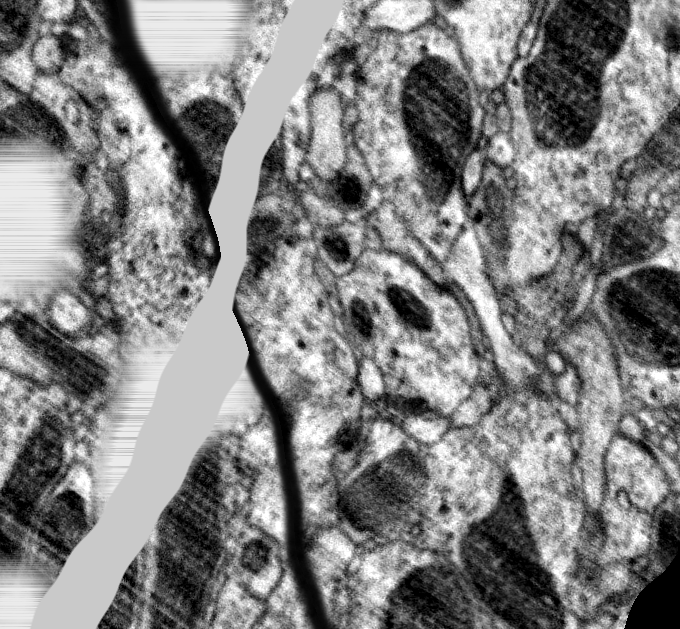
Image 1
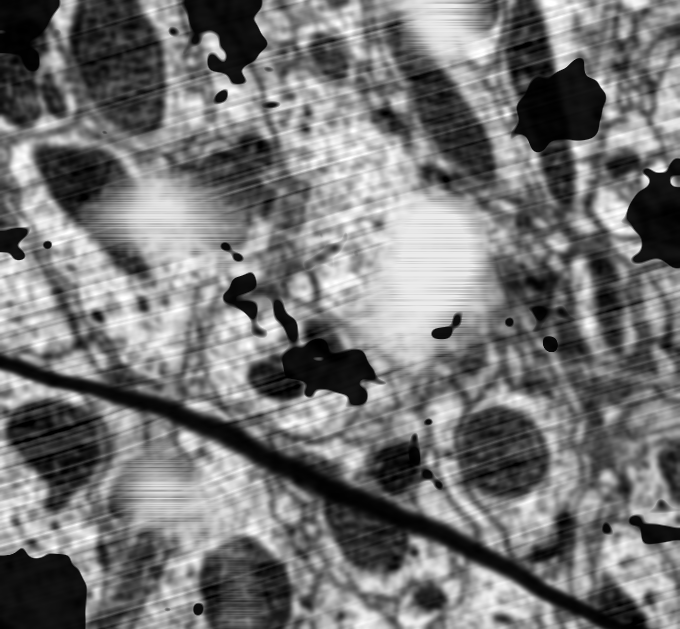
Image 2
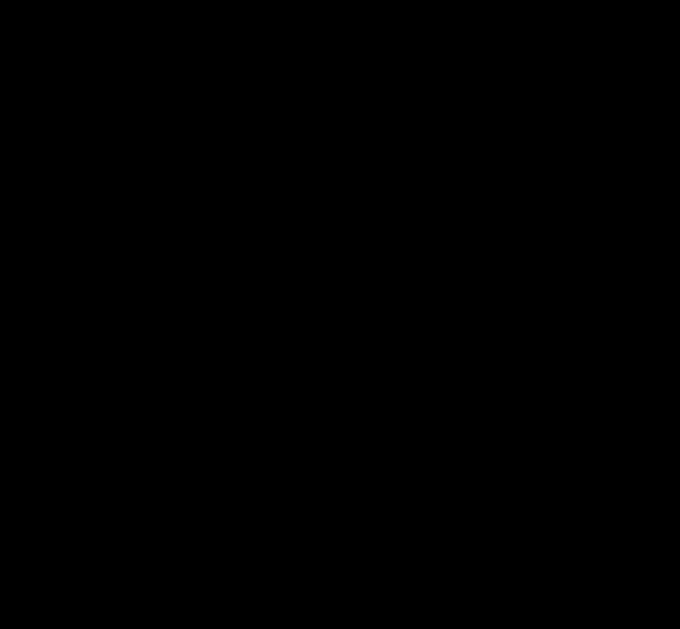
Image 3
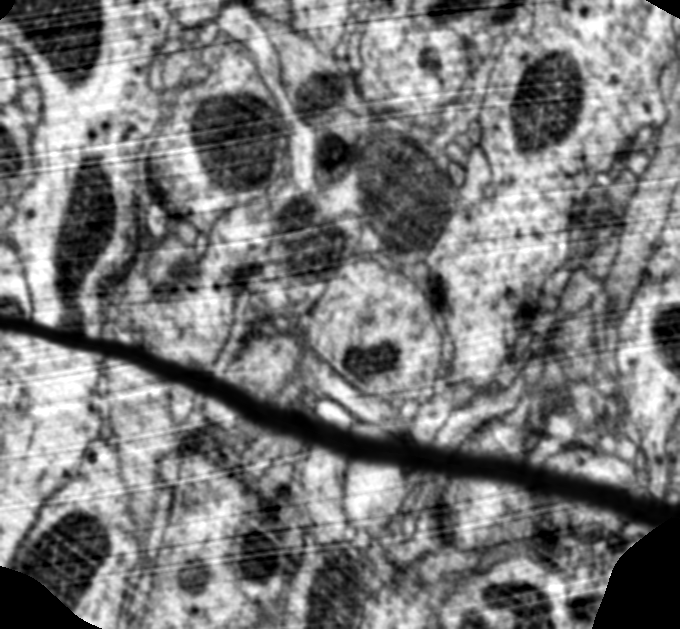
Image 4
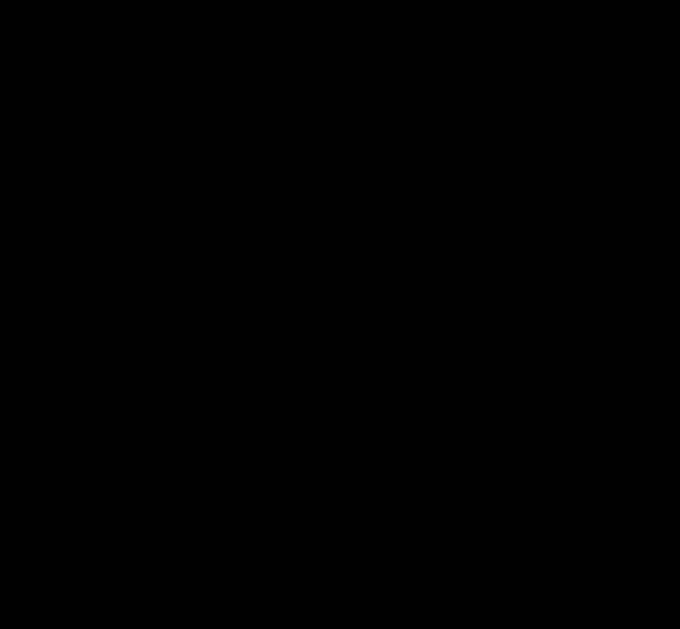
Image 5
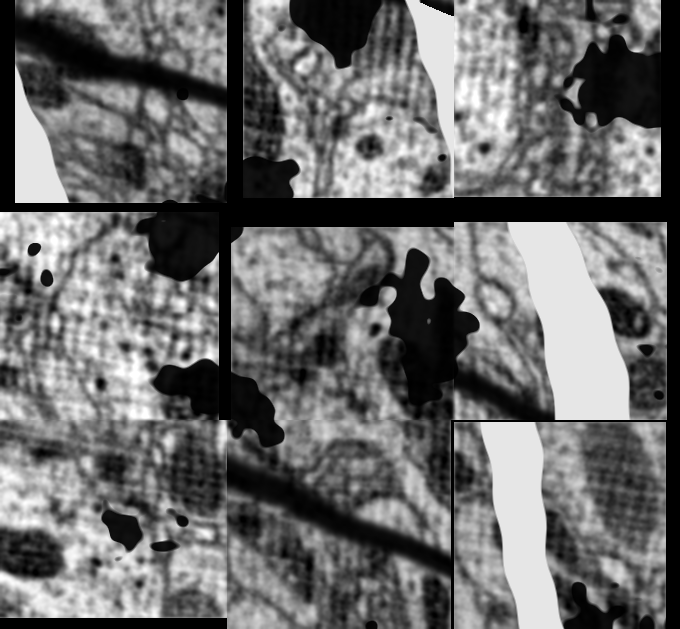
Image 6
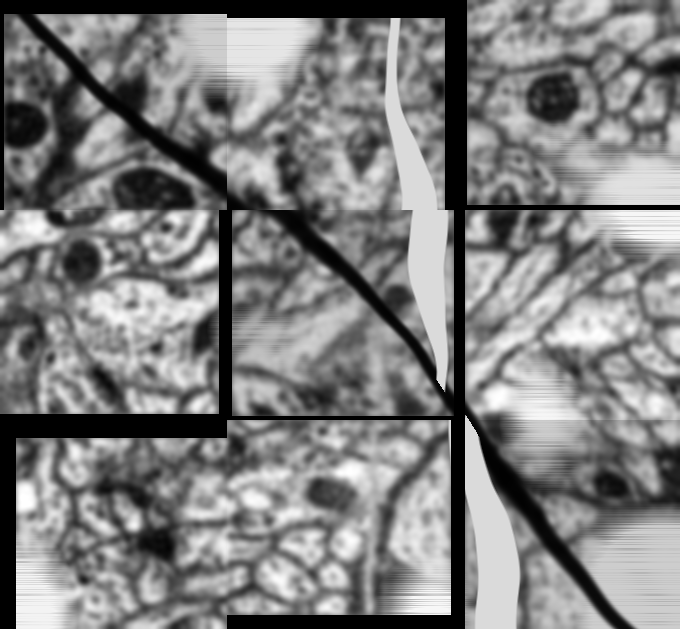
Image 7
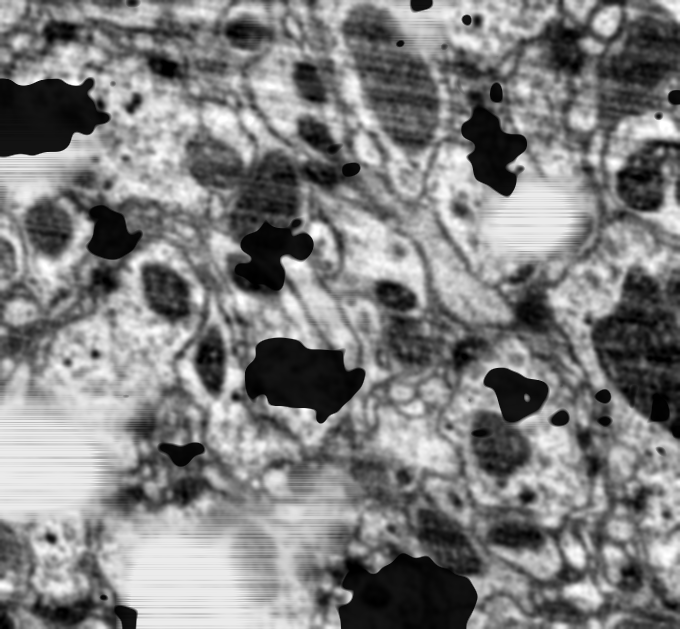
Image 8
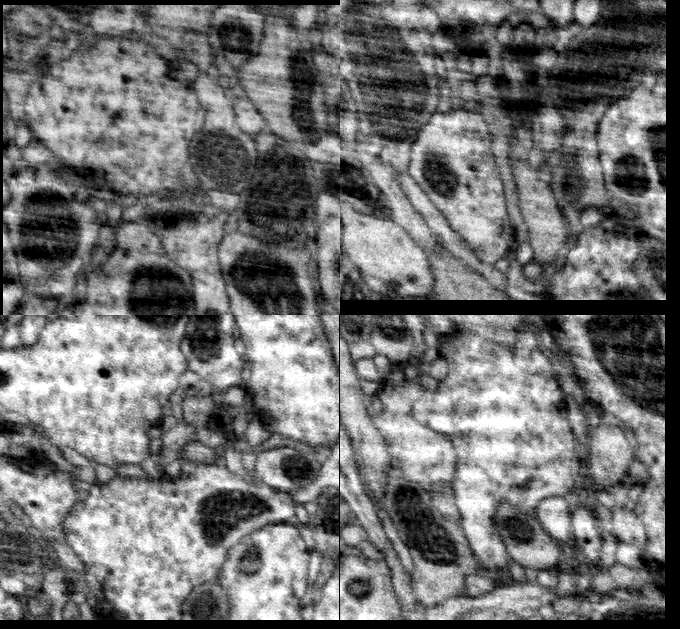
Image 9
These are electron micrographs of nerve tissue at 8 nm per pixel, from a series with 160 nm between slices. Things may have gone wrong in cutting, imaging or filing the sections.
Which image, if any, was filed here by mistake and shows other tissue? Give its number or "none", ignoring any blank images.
7

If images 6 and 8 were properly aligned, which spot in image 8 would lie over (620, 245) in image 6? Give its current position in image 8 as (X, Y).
(393, 222)

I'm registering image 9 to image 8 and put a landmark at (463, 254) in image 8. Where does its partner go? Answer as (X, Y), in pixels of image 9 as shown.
(448, 239)

